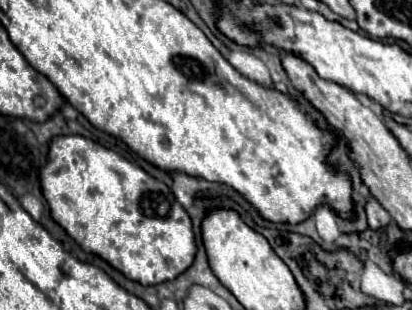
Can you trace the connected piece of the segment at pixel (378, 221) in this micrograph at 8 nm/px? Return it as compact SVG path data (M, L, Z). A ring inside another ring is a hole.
M369 199L369 203L365 205L365 211L367 211L367 221L369 221L369 227L373 231L379 231L383 227L389 225L389 215L387 211L375 201L375 199Z

